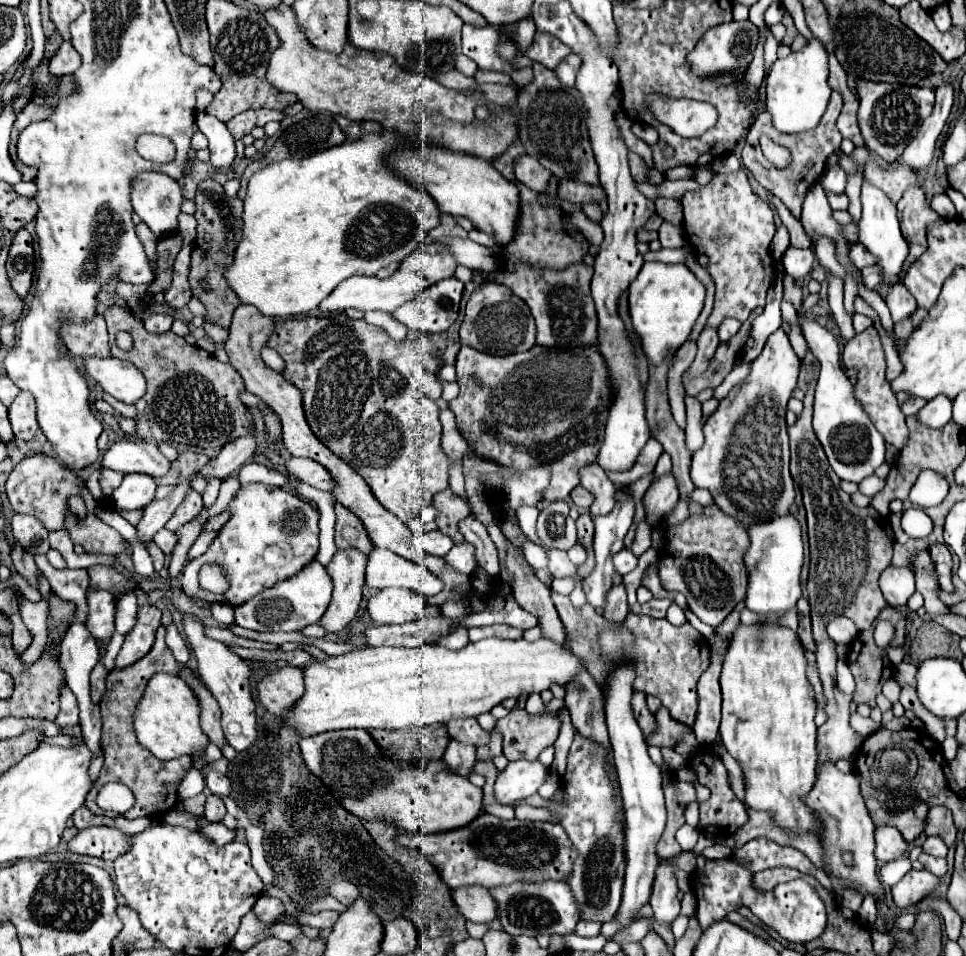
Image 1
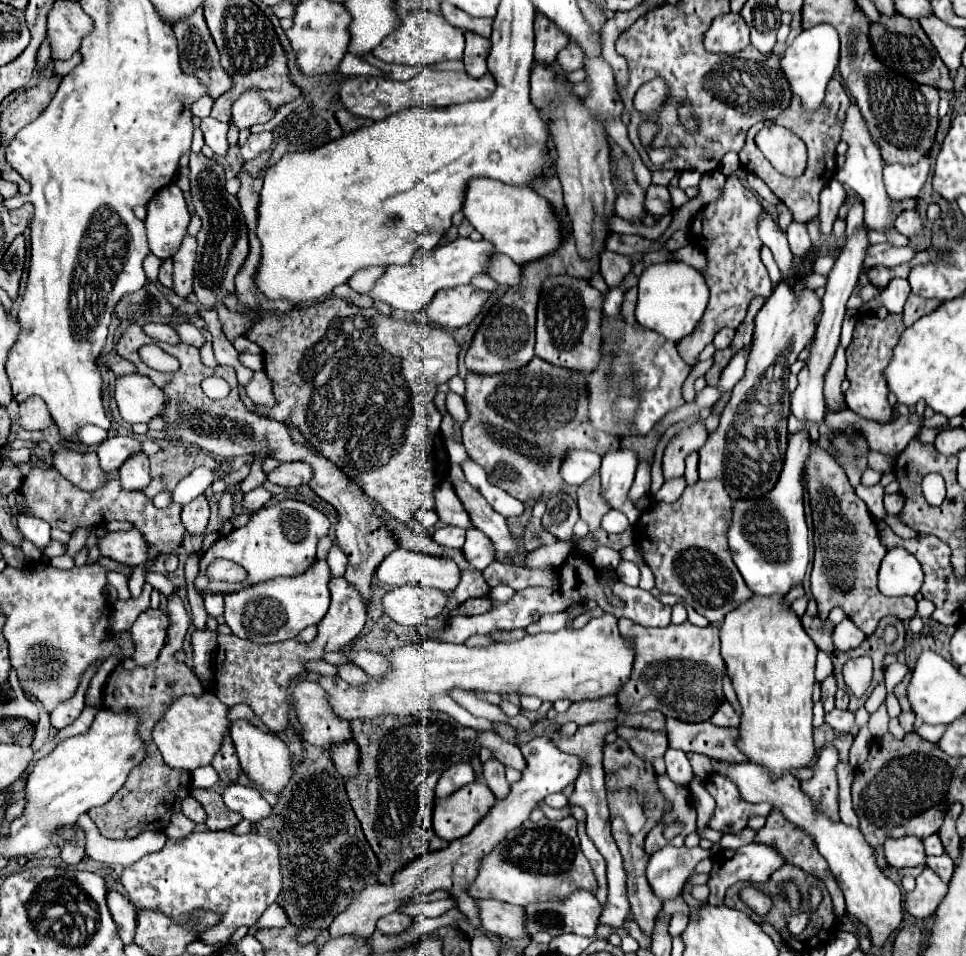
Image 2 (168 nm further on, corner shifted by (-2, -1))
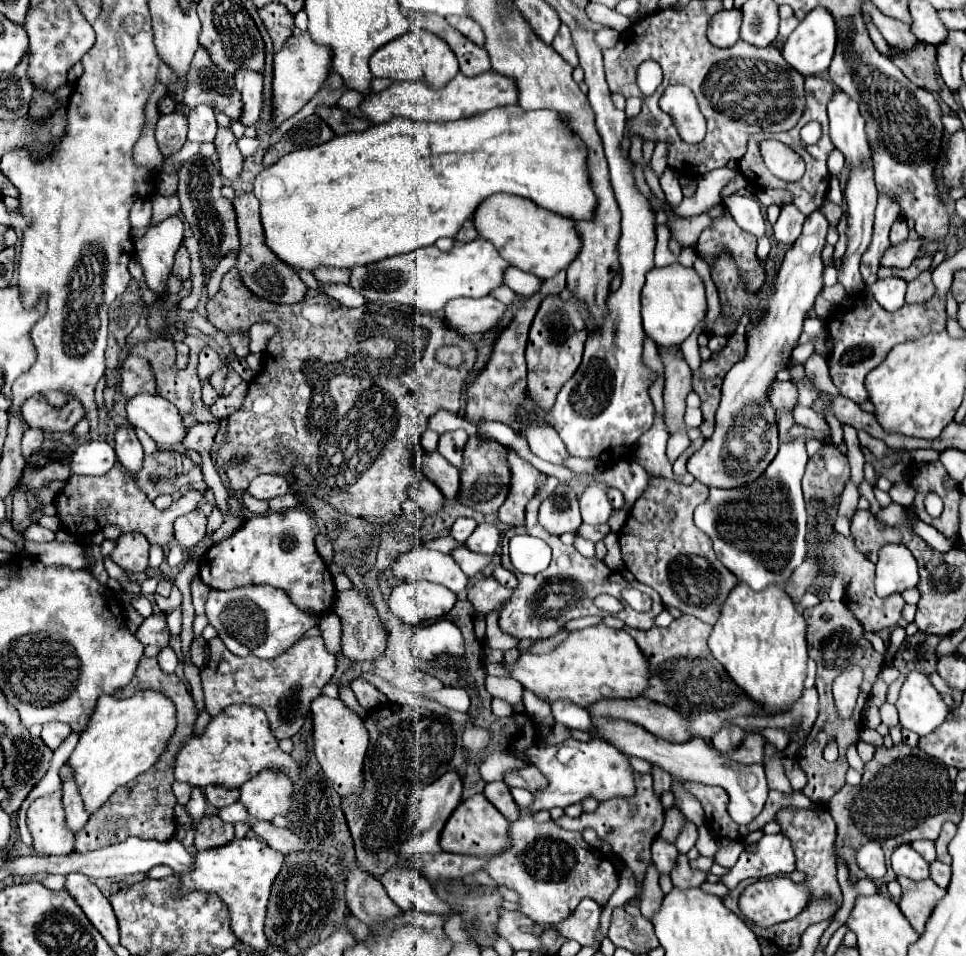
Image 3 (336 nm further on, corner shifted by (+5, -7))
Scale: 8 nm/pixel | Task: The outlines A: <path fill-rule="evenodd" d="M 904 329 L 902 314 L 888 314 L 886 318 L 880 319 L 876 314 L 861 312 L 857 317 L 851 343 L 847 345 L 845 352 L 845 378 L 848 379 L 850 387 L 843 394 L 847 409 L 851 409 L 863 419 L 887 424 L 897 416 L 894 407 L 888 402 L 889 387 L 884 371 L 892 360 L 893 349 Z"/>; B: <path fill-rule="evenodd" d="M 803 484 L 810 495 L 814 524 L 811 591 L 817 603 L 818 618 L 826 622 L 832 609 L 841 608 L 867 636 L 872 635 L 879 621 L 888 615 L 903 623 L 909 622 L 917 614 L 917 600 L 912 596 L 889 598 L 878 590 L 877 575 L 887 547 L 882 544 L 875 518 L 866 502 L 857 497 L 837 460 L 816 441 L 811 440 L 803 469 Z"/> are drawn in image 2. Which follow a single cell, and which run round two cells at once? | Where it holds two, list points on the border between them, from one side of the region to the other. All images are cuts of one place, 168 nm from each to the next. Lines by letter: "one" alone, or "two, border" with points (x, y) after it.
A: one
B: one

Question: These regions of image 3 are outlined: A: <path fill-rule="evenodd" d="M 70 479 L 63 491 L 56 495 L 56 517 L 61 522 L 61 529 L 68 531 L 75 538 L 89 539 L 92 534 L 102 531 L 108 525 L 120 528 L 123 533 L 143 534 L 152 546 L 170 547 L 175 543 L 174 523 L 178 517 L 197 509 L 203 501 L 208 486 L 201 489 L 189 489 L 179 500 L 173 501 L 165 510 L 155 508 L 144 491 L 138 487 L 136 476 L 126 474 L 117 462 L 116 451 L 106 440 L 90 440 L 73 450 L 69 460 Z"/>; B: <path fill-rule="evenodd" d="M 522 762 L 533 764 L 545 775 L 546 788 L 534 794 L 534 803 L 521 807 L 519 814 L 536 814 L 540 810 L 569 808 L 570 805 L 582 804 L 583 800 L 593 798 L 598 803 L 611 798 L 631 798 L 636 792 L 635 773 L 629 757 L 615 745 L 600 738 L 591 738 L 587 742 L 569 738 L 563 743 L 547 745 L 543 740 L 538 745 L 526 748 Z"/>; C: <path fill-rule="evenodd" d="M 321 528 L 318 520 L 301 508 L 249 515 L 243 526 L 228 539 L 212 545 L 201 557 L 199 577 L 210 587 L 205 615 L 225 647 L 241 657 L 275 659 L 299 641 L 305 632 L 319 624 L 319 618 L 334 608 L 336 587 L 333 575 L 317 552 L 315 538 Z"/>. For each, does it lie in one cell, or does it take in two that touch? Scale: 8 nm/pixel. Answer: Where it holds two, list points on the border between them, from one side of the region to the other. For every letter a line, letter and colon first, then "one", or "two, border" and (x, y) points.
A: two, border (116, 461), (103, 474), (75, 474), (70, 476)
B: one
C: two, border (210, 588), (229, 590), (245, 585), (269, 585), (280, 588), (295, 605), (318, 618)

